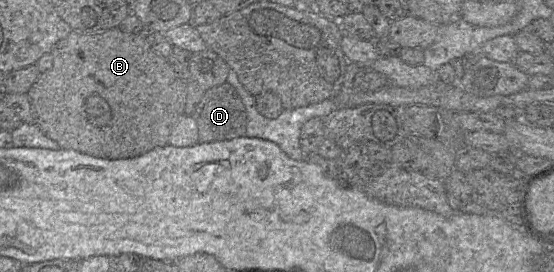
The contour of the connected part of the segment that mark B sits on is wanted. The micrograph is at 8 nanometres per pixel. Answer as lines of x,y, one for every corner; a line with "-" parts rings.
119,27
94,33
79,33
72,30
66,38
57,41
51,52
53,55
52,67
40,74
27,93
34,109
34,122
44,135
58,143
63,149
74,150
100,159
134,158
155,148
169,145
168,141
172,129
185,114
187,82
179,78
166,58
152,50
145,35
126,33

